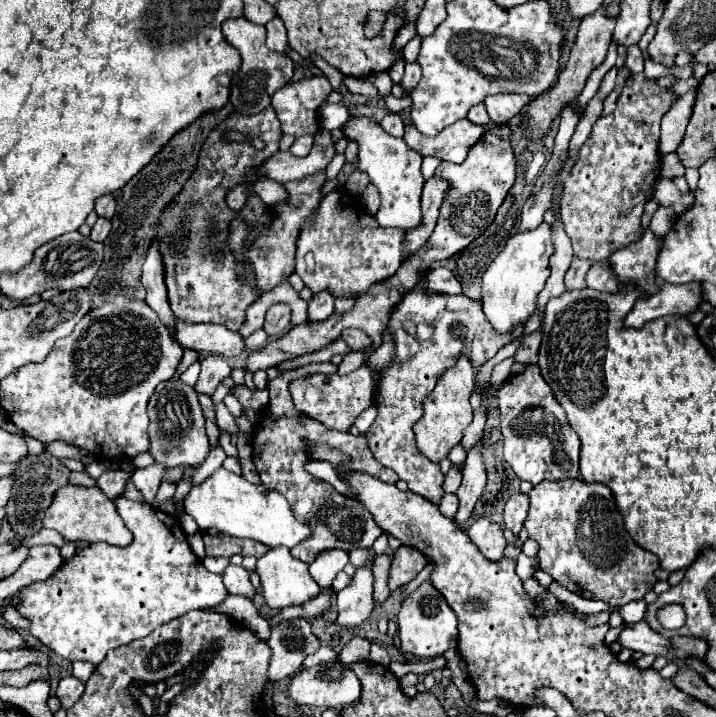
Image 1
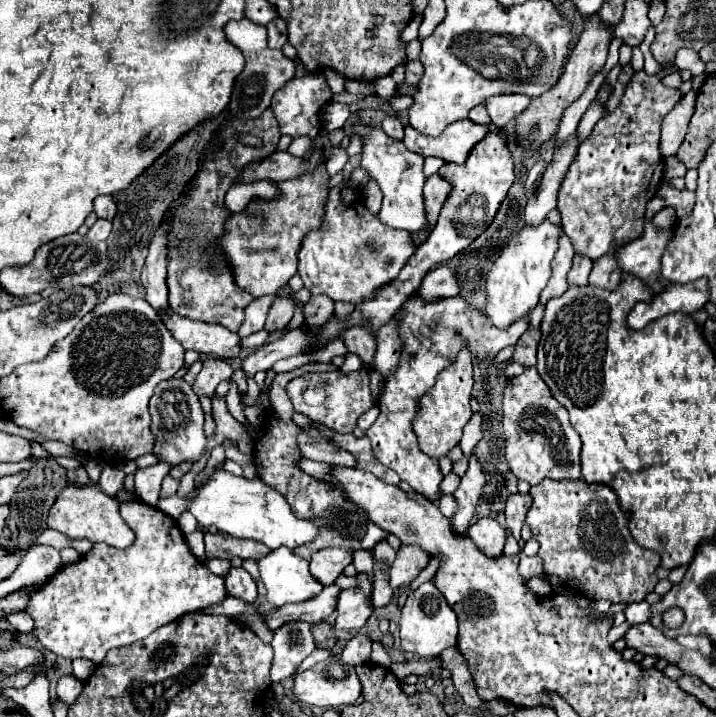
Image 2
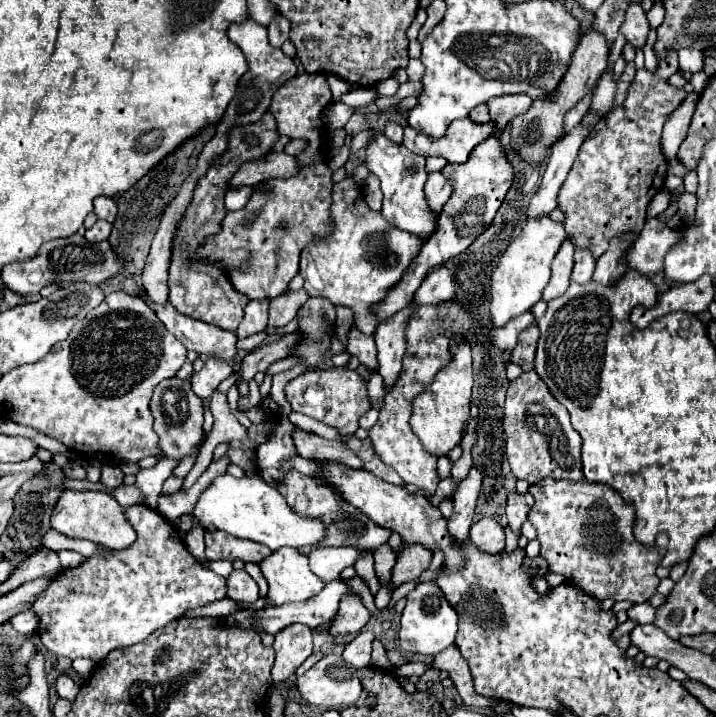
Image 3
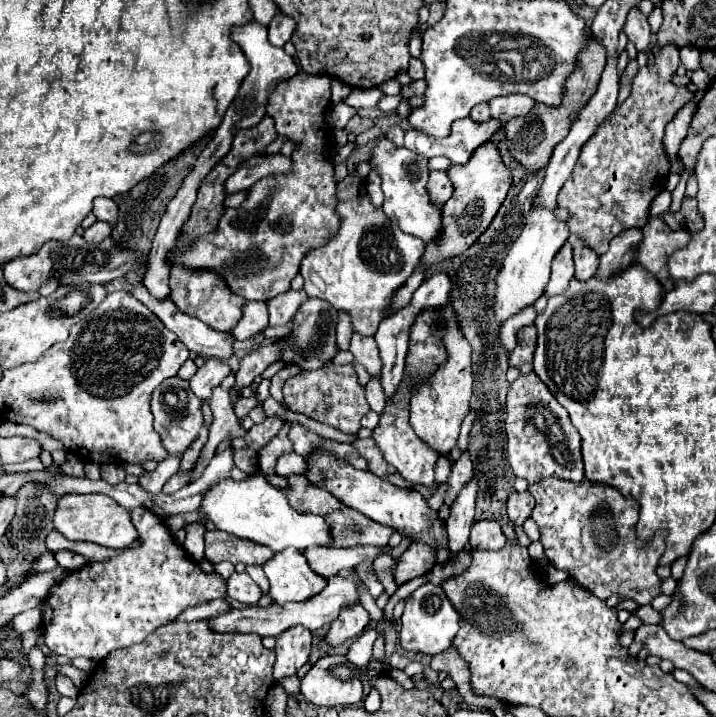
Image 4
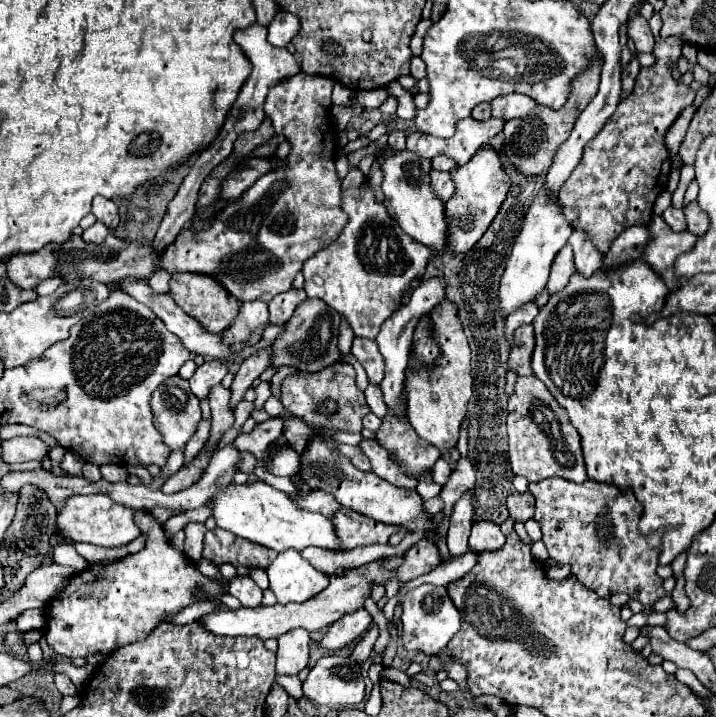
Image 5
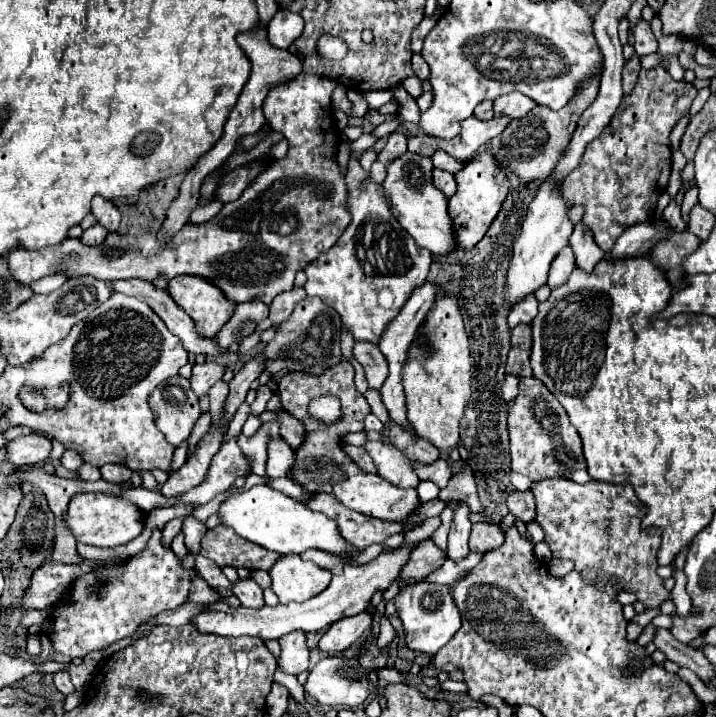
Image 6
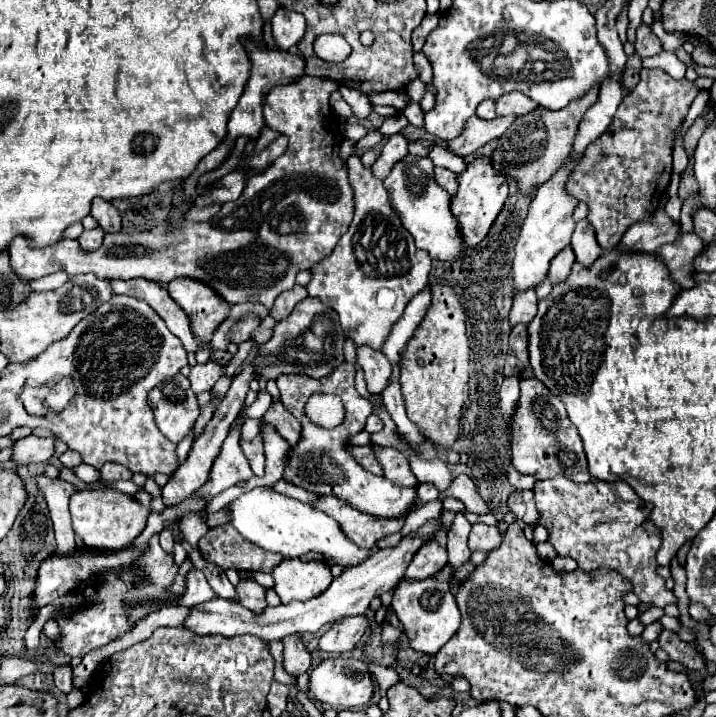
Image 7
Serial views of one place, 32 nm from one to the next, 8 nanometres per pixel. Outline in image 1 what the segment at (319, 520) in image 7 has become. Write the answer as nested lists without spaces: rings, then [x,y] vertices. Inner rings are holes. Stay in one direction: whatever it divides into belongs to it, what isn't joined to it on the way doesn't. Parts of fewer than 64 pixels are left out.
[[[218,468],[202,484],[194,484],[184,498],[184,512],[192,516],[202,532],[218,530],[238,538],[252,538],[270,548],[288,546],[292,548],[300,540],[310,536],[310,528],[298,522],[292,514],[288,500],[264,486],[248,482],[244,476],[236,476],[224,468]]]

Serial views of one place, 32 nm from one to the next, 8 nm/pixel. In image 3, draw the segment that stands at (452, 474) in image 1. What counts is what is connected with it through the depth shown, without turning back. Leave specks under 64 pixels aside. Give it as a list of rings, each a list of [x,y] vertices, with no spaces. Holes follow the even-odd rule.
[[[449,476],[446,479],[443,479],[439,482],[438,488],[434,494],[434,496],[430,497],[429,500],[431,504],[438,507],[442,500],[449,495],[451,495],[455,490],[455,485],[452,480],[452,477]]]

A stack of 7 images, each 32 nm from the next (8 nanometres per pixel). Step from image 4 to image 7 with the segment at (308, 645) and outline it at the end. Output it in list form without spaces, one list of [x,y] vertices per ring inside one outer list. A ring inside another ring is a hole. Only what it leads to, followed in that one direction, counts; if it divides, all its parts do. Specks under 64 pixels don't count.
[[[298,634],[286,636],[282,640],[284,644],[284,670],[292,676],[300,676],[310,668],[310,652],[306,650],[304,642]]]

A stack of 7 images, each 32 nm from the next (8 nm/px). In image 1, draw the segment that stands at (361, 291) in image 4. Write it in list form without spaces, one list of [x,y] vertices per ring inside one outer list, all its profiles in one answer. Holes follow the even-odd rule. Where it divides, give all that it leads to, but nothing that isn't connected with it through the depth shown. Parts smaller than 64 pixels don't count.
[[[342,188],[326,194],[318,208],[304,222],[296,240],[296,274],[316,294],[330,288],[334,296],[352,296],[368,290],[370,284],[392,276],[402,260],[404,230],[380,228],[376,220],[364,212],[360,202],[352,200]]]

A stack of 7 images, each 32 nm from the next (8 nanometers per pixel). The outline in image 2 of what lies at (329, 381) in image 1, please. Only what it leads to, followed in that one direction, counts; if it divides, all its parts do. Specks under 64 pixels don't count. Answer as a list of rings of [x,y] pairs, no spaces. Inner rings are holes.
[[[360,368],[348,374],[336,370],[300,376],[288,384],[288,396],[296,412],[312,418],[314,422],[322,422],[328,428],[354,428],[358,416],[374,406],[368,368]]]

